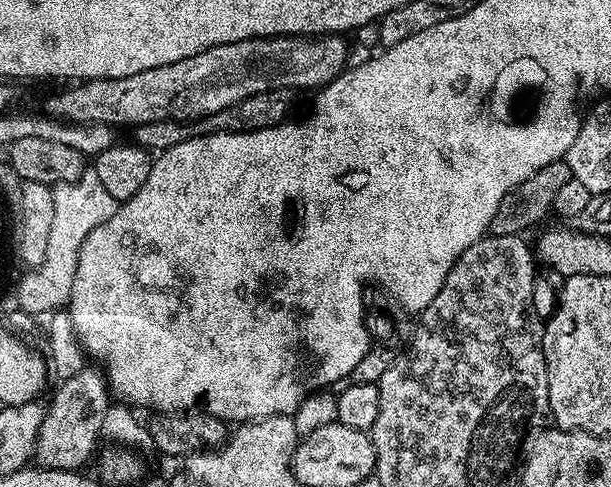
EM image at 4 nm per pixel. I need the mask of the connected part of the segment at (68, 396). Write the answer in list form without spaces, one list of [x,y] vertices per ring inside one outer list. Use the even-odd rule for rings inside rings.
[[[85,366],[80,372],[73,374],[73,378],[62,381],[62,383],[58,385],[59,389],[51,396],[51,405],[49,403],[46,405],[41,430],[37,434],[34,455],[34,459],[46,469],[82,469],[84,467],[82,464],[85,463],[94,452],[95,443],[101,440],[103,423],[107,417],[109,407],[109,389],[107,386],[107,378],[103,375],[102,371],[100,371],[98,367],[91,367],[95,366]]]

